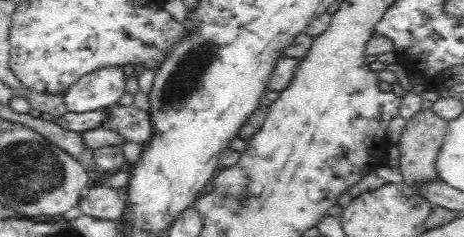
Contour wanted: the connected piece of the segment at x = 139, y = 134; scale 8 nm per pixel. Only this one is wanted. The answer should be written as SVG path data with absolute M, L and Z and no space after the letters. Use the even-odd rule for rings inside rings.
M115 104L103 107L103 112L109 115L101 121L100 128L112 130L120 134L125 141L132 141L138 145L150 141L154 128L146 111L136 105Z

